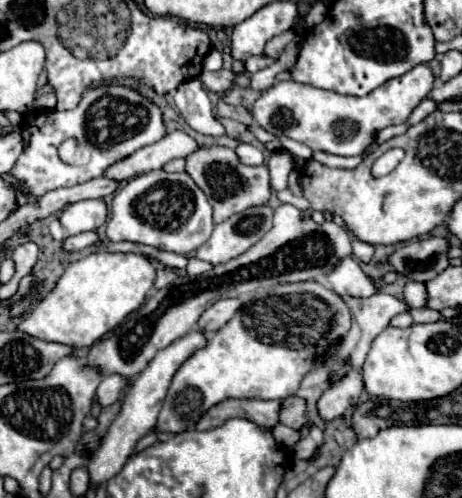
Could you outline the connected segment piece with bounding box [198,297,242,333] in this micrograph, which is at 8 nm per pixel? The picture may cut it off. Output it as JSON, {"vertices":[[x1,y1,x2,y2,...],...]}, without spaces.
{"vertices":[[236,297,234,299,220,299,220,301,216,301,212,307,208,307,202,313,202,317,198,321,198,327,204,329,206,333,218,331,222,325,226,325,236,315,240,305,242,305,242,301,236,299]]}

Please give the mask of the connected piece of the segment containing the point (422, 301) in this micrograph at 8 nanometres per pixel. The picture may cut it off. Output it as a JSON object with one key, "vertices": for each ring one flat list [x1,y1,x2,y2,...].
{"vertices":[[416,281,406,283,404,299,408,301,410,307,424,307,426,305,426,287,424,287,424,283,416,283]]}

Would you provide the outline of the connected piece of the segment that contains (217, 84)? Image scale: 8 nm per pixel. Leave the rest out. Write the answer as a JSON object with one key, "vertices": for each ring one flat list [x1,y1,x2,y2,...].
{"vertices":[[220,69,216,73,202,73,200,75,200,81,204,83,204,87,208,91,214,91,214,93,224,93,226,89,230,89,230,85,234,83,234,73,232,71,226,71,226,69]]}

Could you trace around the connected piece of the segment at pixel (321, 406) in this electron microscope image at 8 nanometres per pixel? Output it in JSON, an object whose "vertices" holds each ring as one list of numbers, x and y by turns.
{"vertices":[[350,369,344,379,330,385,324,391,324,395,318,399,318,415,326,423,334,421,336,417,344,415,348,409,358,405,358,397,362,391,364,391,362,375,354,369]]}

